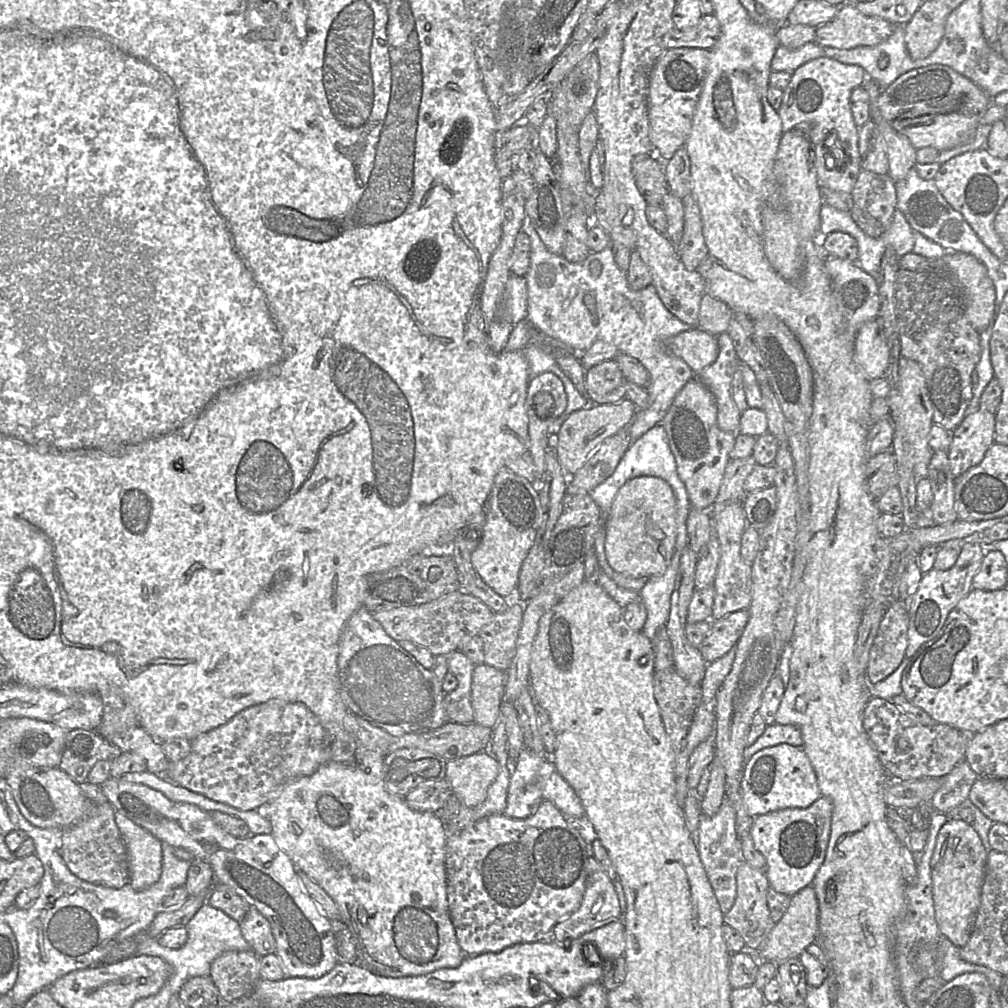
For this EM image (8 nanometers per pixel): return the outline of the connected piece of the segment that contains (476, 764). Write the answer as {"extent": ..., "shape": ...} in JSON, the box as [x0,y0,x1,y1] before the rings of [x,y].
{"extent":[445,751,498,807],"shape":[[[481,751],[447,761],[445,779],[462,803],[474,807],[486,799],[487,791],[498,773],[497,760]]]}

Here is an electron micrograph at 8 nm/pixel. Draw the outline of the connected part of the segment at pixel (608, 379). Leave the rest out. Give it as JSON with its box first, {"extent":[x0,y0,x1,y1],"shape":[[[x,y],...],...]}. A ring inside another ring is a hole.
{"extent":[585,360,626,404],"shape":[[[616,360],[601,362],[585,371],[587,398],[593,404],[615,404],[626,398],[626,378]]]}

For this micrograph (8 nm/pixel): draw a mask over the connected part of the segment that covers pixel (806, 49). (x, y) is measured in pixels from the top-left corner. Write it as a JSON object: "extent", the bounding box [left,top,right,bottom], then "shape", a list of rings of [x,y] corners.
{"extent":[771,42,824,73],"shape":[[[808,42],[803,46],[790,49],[779,45],[771,60],[771,71],[786,71],[793,73],[805,63],[824,56],[824,47],[817,42]]]}

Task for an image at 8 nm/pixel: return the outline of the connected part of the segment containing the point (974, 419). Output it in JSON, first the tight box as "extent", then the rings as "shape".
{"extent":[947,409,995,478],"shape":[[[982,409],[967,415],[952,434],[947,450],[950,471],[954,478],[960,477],[978,465],[994,442],[995,413]]]}

